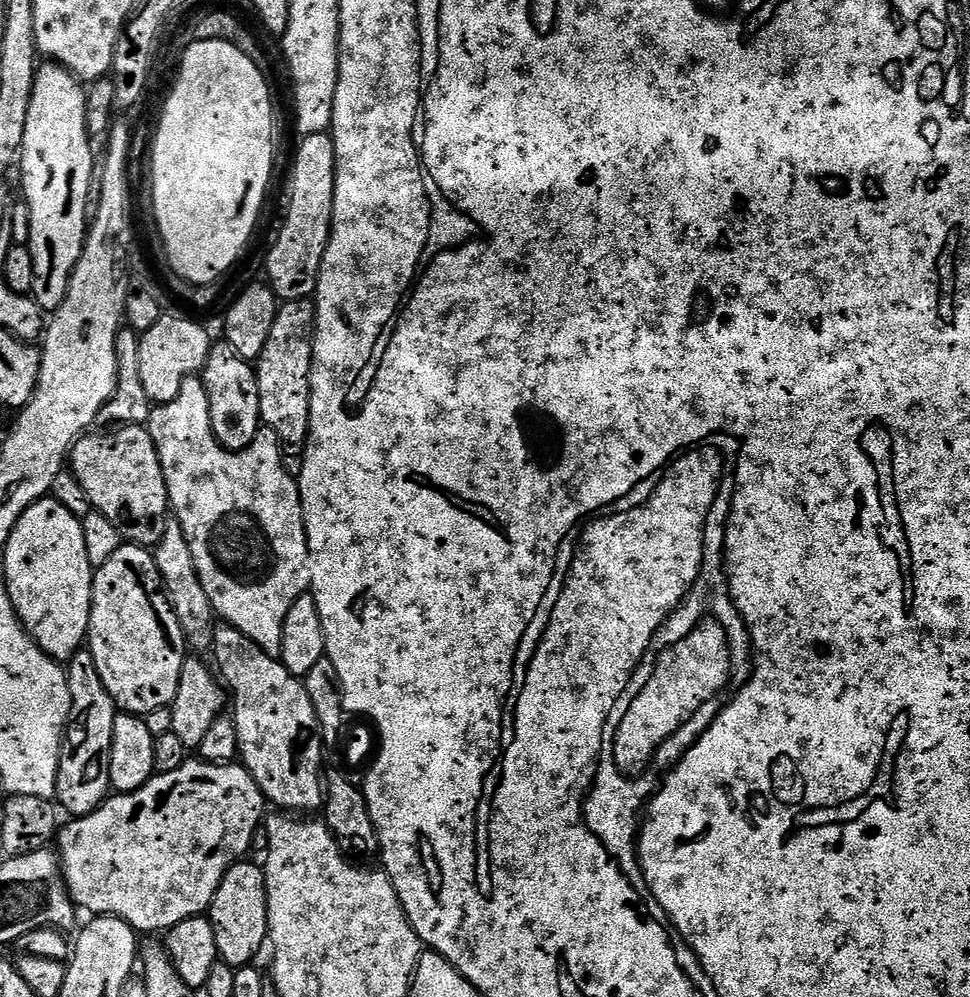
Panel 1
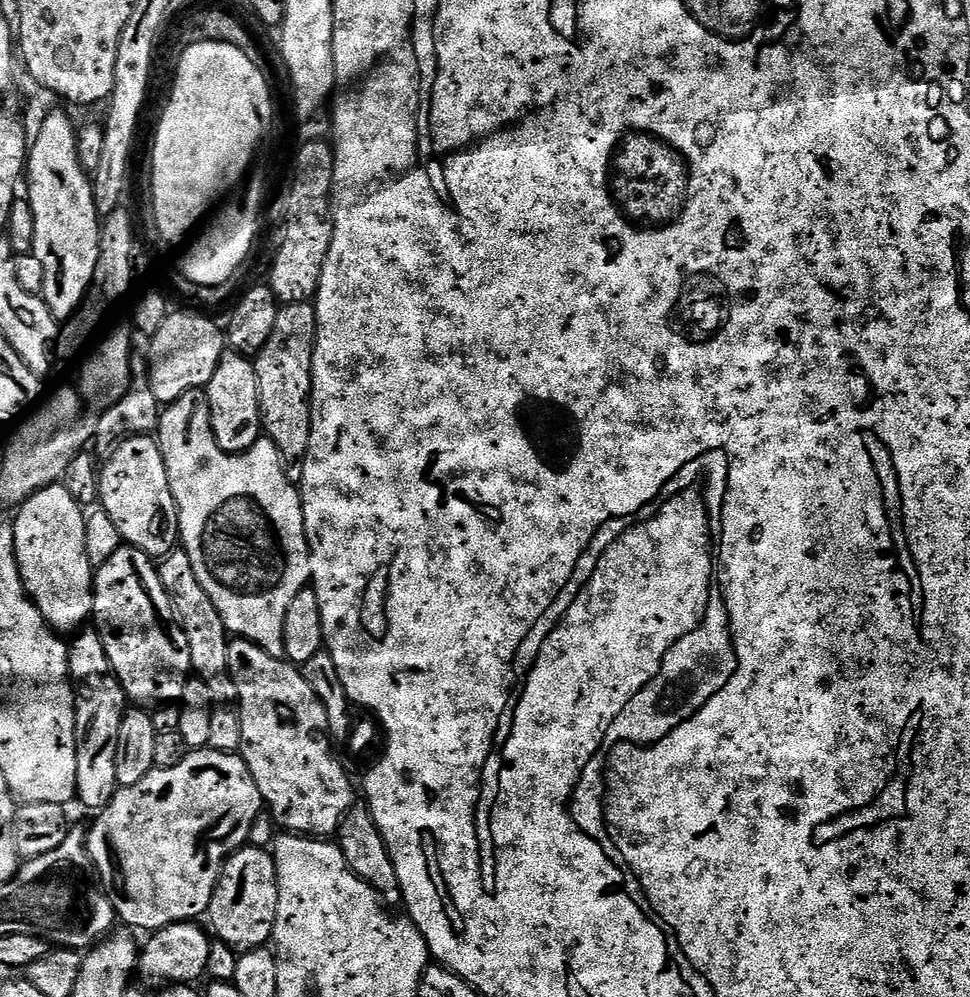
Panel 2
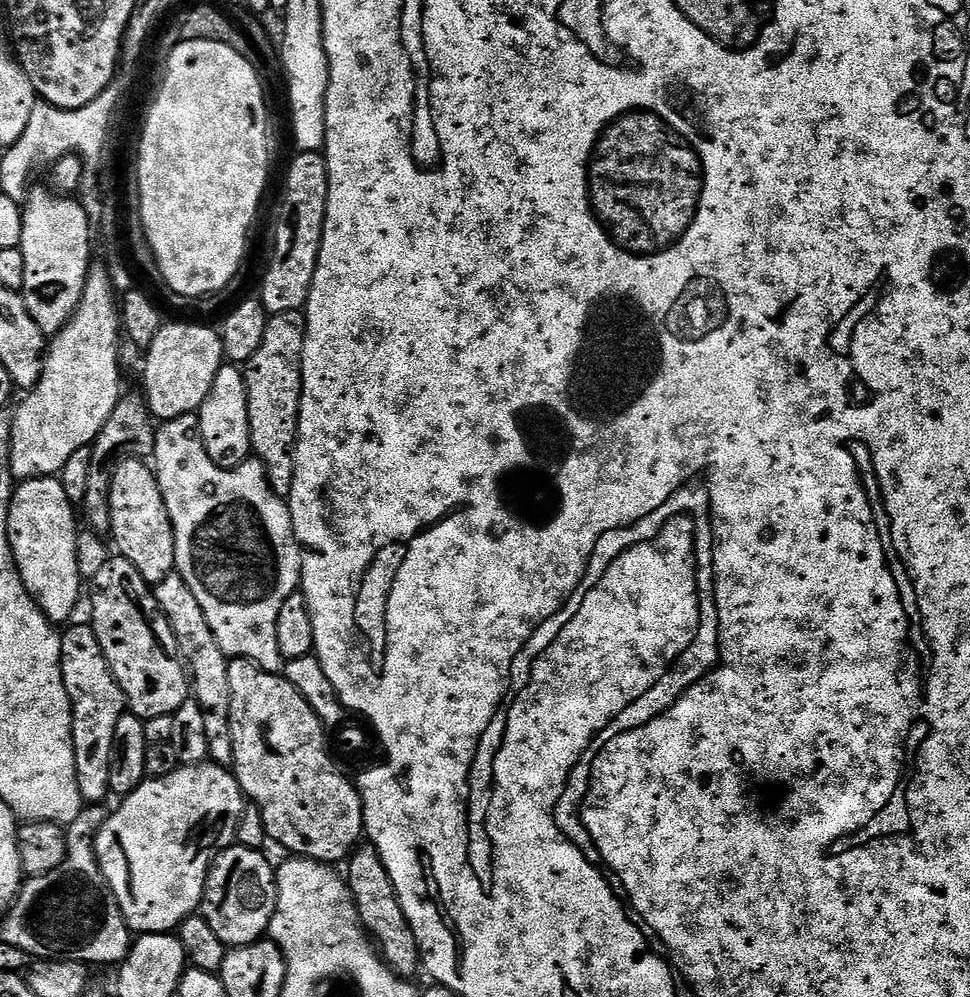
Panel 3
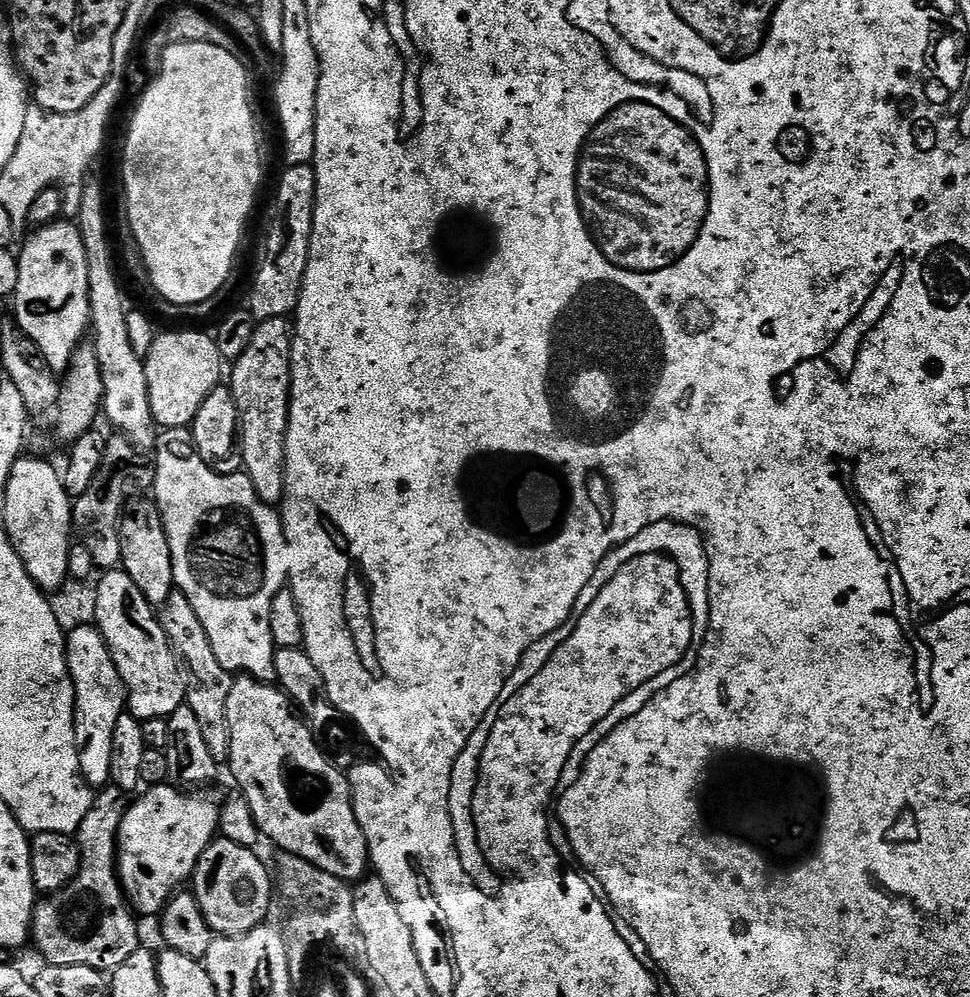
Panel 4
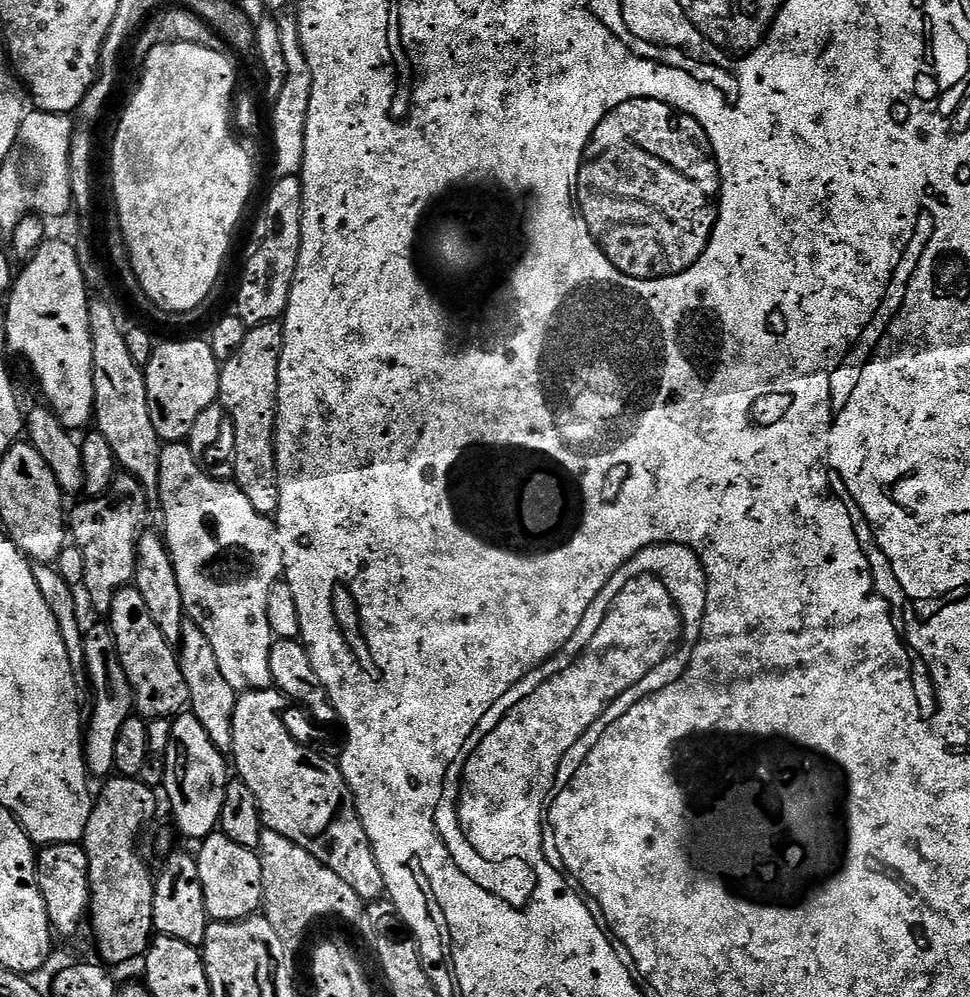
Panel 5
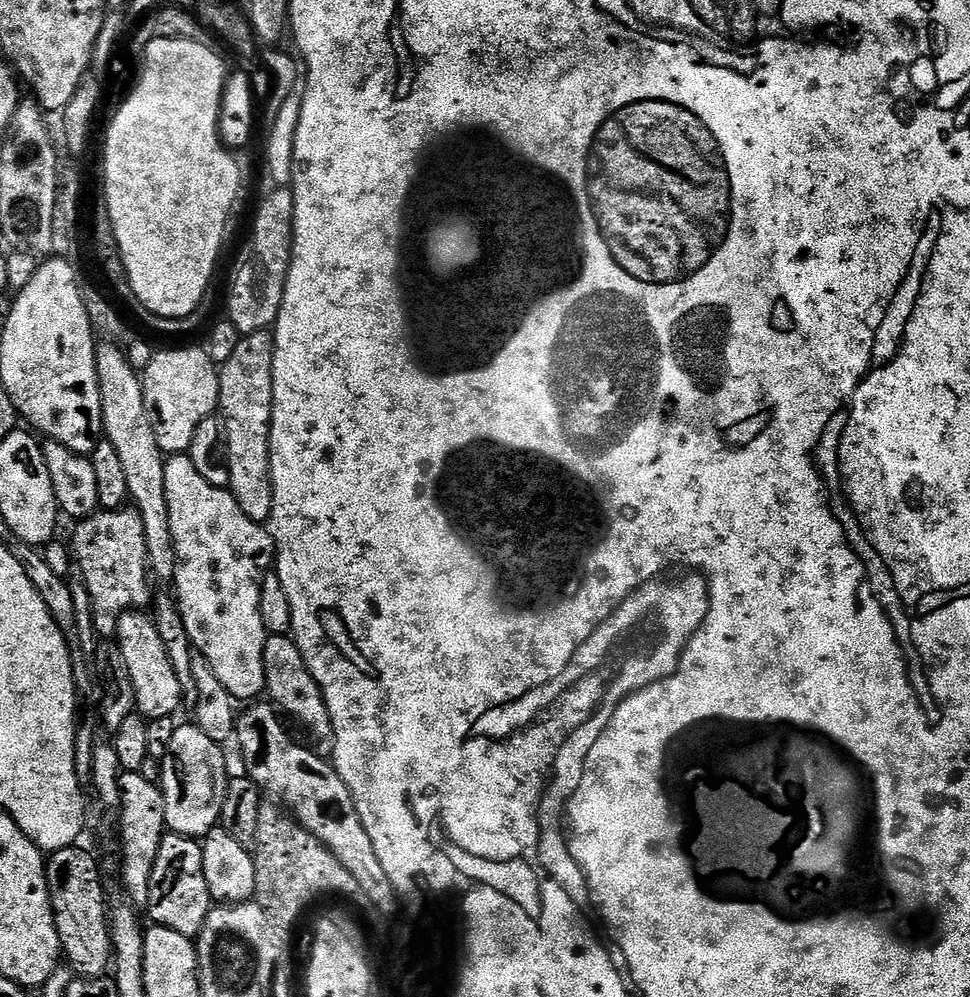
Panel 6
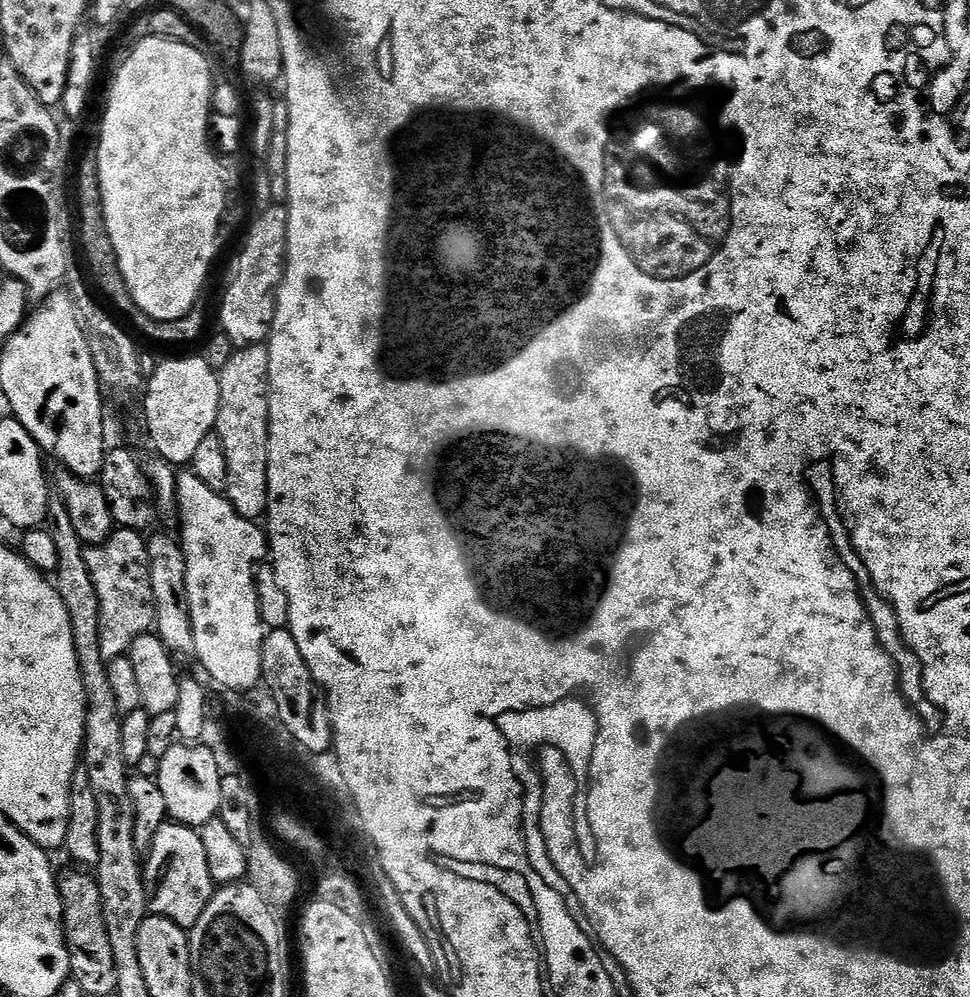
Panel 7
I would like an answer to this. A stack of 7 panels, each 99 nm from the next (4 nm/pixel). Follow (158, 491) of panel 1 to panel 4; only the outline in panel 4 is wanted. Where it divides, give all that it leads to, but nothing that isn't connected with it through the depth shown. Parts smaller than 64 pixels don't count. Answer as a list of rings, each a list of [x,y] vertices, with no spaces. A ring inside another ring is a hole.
[[[137,499],[125,511],[124,518],[120,521],[122,570],[130,578],[134,578],[134,586],[138,586],[138,590],[142,590],[146,602],[150,602],[154,606],[163,606],[176,588],[174,562],[160,512],[151,499],[144,499]]]

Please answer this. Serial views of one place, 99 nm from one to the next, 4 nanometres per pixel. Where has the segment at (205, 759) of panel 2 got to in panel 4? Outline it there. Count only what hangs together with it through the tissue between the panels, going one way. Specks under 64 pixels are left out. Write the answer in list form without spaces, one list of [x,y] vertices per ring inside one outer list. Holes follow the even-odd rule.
[[[168,782],[149,787],[145,791],[145,796],[137,804],[135,801],[120,819],[116,834],[116,871],[129,905],[141,917],[142,915],[159,917],[168,901],[193,879],[193,872],[199,864],[199,859],[202,858],[203,851],[218,836],[220,804],[212,801],[208,796],[203,796],[200,793],[203,791],[200,790],[185,791],[188,792],[185,796],[179,791],[183,792],[179,787]]]

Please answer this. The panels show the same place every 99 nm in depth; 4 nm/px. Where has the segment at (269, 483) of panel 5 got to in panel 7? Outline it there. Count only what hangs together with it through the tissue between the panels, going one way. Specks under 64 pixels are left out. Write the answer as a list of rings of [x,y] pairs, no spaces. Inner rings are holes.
[[[267,343],[245,344],[233,351],[230,362],[219,369],[220,401],[214,434],[222,442],[226,454],[228,486],[226,495],[234,510],[242,518],[259,521],[268,511],[268,375],[270,354]]]

